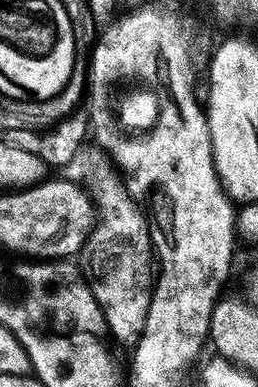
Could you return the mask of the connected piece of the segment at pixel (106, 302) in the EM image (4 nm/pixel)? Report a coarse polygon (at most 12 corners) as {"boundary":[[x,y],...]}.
{"boundary":[[104,151],[65,178],[101,221],[81,269],[106,333],[138,342],[153,289],[148,219]]}

